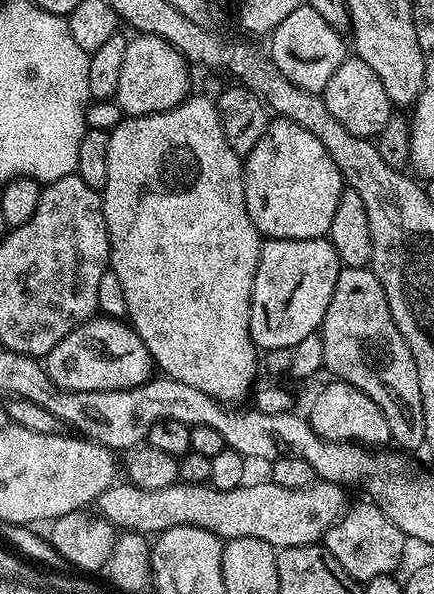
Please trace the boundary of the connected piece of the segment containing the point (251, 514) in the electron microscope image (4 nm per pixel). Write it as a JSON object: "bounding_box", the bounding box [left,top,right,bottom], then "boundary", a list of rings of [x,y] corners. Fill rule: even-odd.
{"bounding_box":[96,479,343,550],"boundary":[[[263,479],[255,485],[243,483],[235,489],[215,489],[213,485],[175,483],[148,491],[129,483],[109,485],[96,502],[96,509],[111,525],[122,531],[157,535],[166,529],[191,525],[212,531],[217,537],[264,539],[275,550],[321,542],[335,521],[342,516],[343,486],[315,479],[308,487],[280,487]]]}

